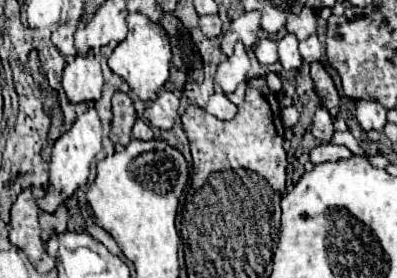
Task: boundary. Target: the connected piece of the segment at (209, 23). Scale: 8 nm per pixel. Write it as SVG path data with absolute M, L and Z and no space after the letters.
M200 16L200 30L208 38L218 38L222 32L222 20L218 16Z

